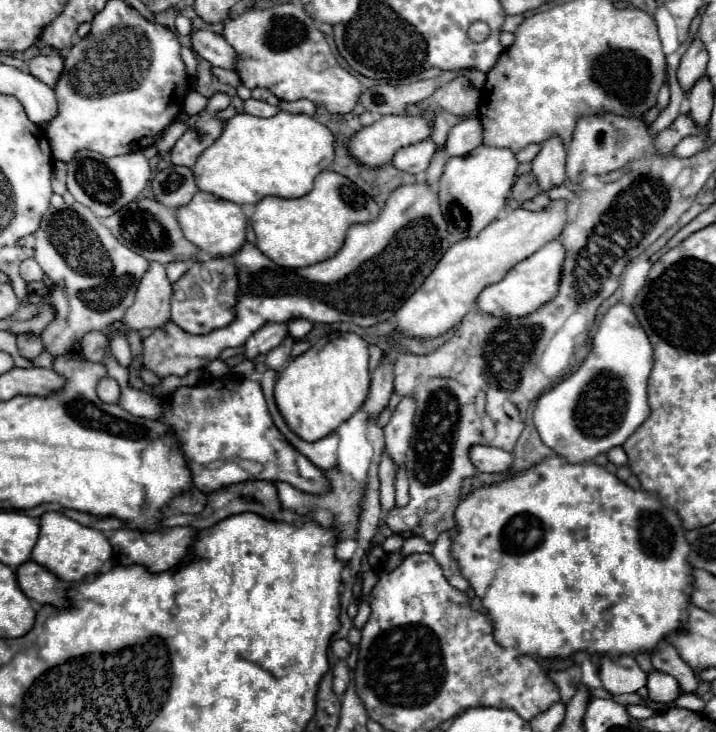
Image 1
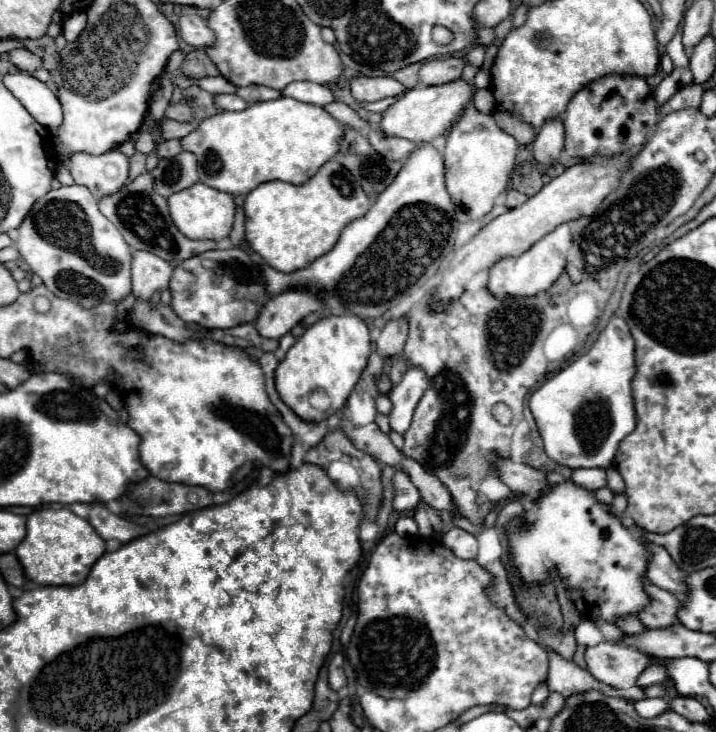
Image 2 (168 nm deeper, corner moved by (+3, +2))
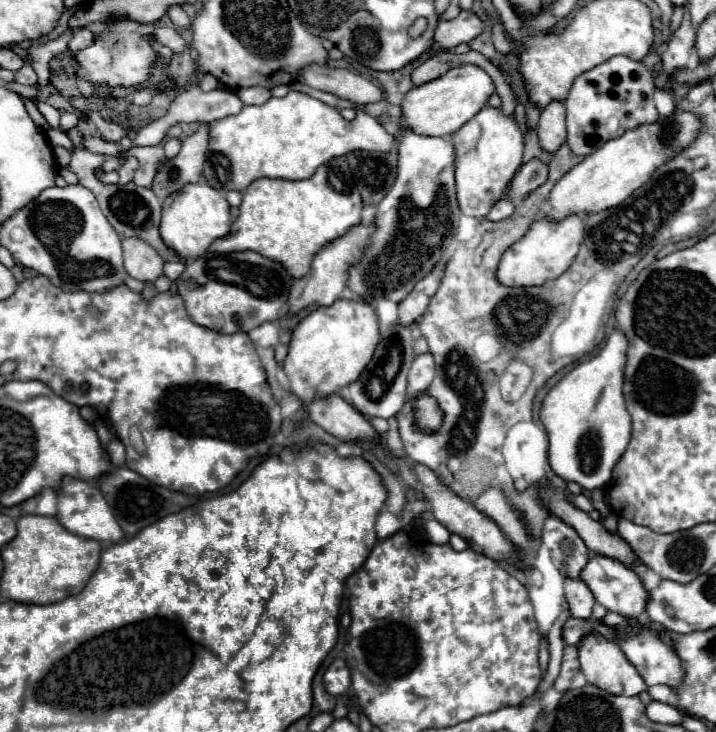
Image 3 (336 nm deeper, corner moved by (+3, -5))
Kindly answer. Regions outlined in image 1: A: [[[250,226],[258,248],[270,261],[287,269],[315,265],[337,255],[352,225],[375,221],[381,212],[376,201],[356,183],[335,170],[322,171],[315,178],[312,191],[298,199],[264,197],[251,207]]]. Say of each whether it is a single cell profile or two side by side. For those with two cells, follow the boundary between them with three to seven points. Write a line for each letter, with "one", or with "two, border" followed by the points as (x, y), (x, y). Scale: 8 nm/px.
A: one

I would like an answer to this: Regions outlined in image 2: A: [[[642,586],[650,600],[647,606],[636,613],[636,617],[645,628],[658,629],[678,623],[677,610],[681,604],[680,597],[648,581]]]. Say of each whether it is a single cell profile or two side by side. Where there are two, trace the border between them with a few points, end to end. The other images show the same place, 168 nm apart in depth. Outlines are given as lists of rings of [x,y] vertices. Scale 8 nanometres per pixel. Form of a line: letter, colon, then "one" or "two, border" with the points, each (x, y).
A: one

